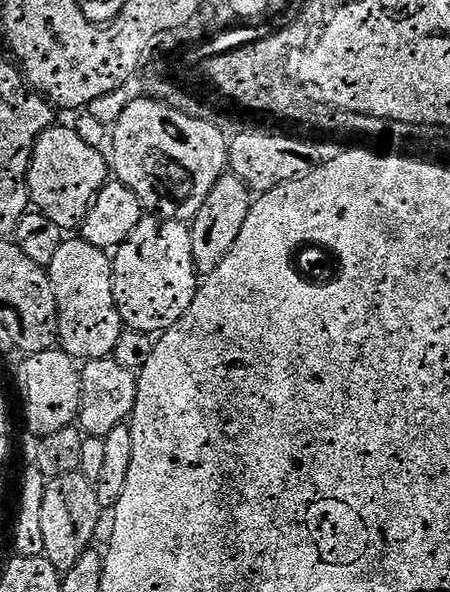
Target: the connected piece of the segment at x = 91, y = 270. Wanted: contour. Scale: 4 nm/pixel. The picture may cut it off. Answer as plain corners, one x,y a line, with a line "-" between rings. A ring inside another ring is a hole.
82,239
64,240
59,254
49,266
53,291
57,295
59,307
59,340
63,352
80,362
96,361
102,357
110,358
114,354
121,335
125,332
125,326
119,308
115,302
115,271
113,261
104,250
93,247
93,243

